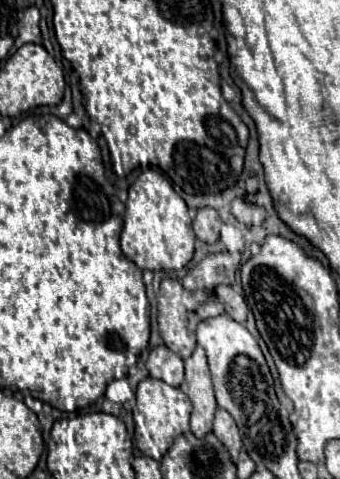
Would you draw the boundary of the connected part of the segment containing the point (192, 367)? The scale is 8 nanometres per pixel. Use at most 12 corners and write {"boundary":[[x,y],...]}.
{"boundary":[[201,346],[185,360],[179,386],[191,400],[191,432],[213,428],[217,408]]}

